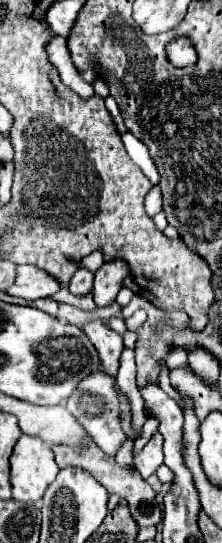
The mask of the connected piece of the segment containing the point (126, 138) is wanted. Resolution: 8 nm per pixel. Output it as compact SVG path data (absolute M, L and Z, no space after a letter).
M130 131L122 133L122 143L124 143L130 159L142 169L142 173L144 173L152 183L158 183L158 181L160 181L160 175L158 175L158 169L156 169L152 157L150 157L148 147L146 147L138 137L134 137Z

